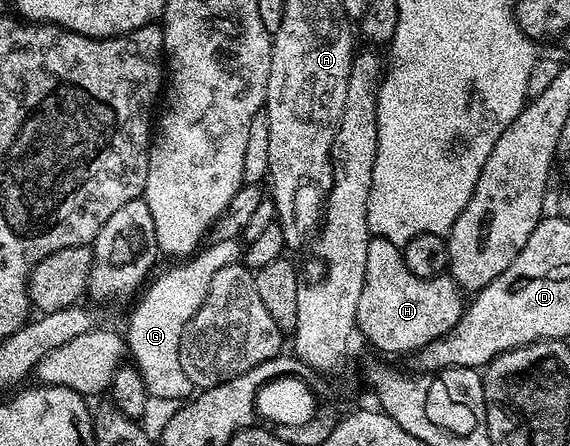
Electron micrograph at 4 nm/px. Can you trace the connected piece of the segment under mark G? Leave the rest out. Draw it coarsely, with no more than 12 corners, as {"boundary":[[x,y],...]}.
{"boundary":[[239,239],[205,243],[143,289],[126,348],[149,396],[184,402],[182,330]]}

